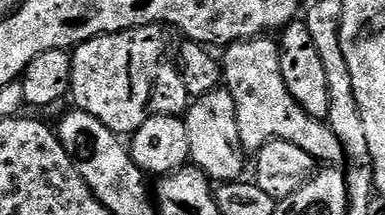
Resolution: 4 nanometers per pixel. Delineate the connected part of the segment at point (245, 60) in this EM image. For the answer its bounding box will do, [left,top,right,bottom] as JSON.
[221,35,343,162]

